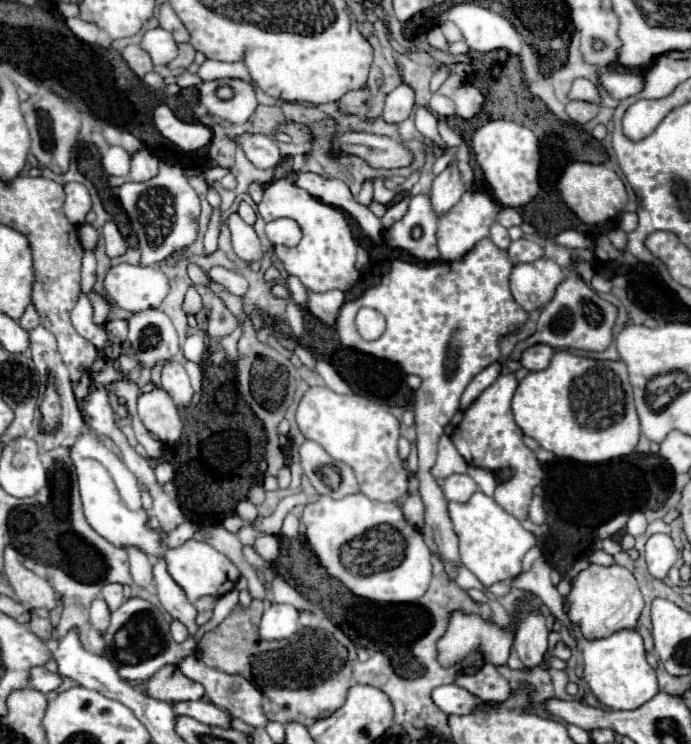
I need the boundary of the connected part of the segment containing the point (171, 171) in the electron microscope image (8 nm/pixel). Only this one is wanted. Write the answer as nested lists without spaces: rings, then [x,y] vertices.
[[[161,163],[157,177],[143,183],[125,183],[119,187],[119,201],[127,211],[133,231],[139,239],[141,265],[163,263],[175,253],[185,251],[199,235],[199,197],[191,189],[183,171],[175,163]]]

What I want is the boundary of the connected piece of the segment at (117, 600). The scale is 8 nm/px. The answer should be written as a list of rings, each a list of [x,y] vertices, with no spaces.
[[[105,585],[103,587],[103,599],[107,601],[109,609],[115,611],[125,601],[125,597],[123,597],[123,585]]]

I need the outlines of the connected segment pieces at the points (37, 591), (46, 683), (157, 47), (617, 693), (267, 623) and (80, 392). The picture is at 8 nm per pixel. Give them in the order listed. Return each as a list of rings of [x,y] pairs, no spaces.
[[[11,547],[5,549],[5,577],[25,607],[47,611],[57,607],[57,593],[51,583],[23,567]]]
[[[35,667],[29,673],[29,681],[31,681],[31,687],[33,689],[43,691],[43,693],[49,693],[49,691],[55,691],[59,687],[61,675],[59,673],[49,673],[43,667]]]
[[[157,27],[143,35],[141,47],[151,55],[155,65],[169,65],[177,57],[177,43],[173,41],[171,33]]]
[[[621,629],[611,637],[603,637],[595,641],[579,639],[579,647],[583,649],[585,681],[601,705],[615,711],[619,709],[629,711],[629,709],[639,709],[657,695],[659,691],[657,677],[653,667],[647,663],[643,637],[635,629]]]
[[[273,603],[263,613],[259,635],[267,641],[275,641],[291,637],[297,629],[299,629],[299,611],[293,605]]]
[[[85,371],[79,379],[79,383],[73,387],[73,395],[77,401],[83,401],[85,397],[89,397],[89,393],[91,393],[91,373]]]

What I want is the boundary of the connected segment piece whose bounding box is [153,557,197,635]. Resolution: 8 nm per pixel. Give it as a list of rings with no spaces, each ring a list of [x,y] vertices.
[[[163,557],[157,559],[157,563],[153,567],[153,577],[155,577],[155,587],[157,587],[157,597],[163,605],[163,609],[173,619],[183,621],[193,635],[197,631],[197,625],[195,625],[197,611],[187,601],[187,595],[183,593],[183,589],[179,589],[179,585],[175,585],[175,581],[171,581],[171,575],[167,573],[167,563],[163,561]]]

